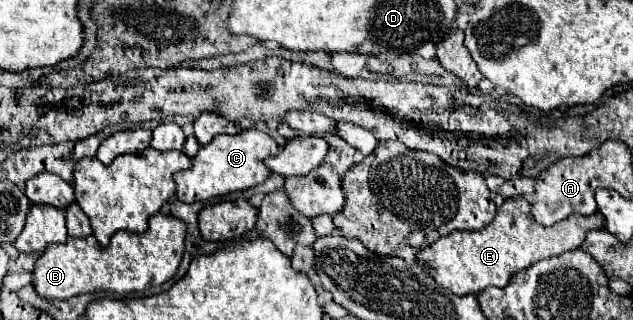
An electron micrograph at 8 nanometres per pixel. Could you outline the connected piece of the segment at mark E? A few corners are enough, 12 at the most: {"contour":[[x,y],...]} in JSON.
{"contour":[[508,198],[494,222],[418,254],[450,292],[504,288],[520,270],[582,244],[602,214],[550,228]]}

